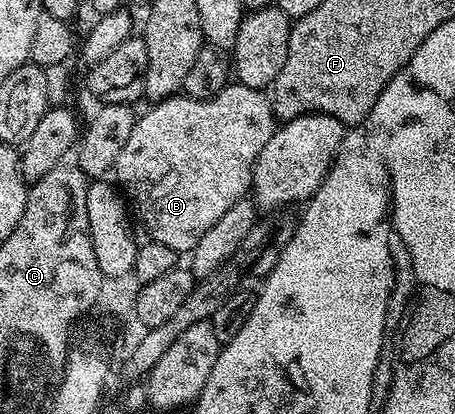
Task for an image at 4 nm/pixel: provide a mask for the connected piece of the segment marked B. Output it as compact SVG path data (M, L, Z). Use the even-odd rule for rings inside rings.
M230 84L222 88L215 96L207 100L195 100L184 96L174 96L172 98L163 98L152 103L153 106L144 115L138 117L135 128L131 128L131 137L127 139L127 144L123 144L123 152L119 152L119 160L115 160L112 173L117 174L115 179L121 194L127 199L132 213L139 221L145 225L145 230L152 241L159 244L167 244L167 248L178 252L191 252L195 244L199 244L199 239L210 230L213 225L223 217L223 212L231 208L239 199L246 197L250 193L253 185L253 169L255 160L259 160L259 152L263 152L263 144L271 140L275 129L275 119L273 116L273 104L270 95L263 90L247 88L240 84Z

